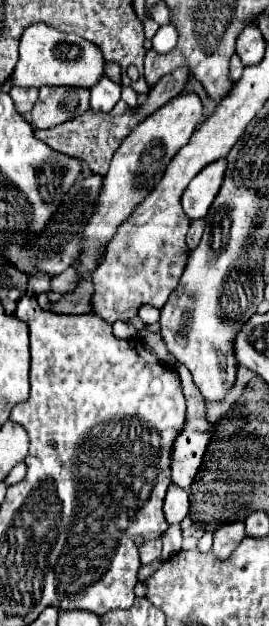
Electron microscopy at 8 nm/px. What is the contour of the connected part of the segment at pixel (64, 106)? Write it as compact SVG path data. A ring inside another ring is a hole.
M41 87L39 99L31 111L37 129L51 129L89 109L89 89L85 87Z

